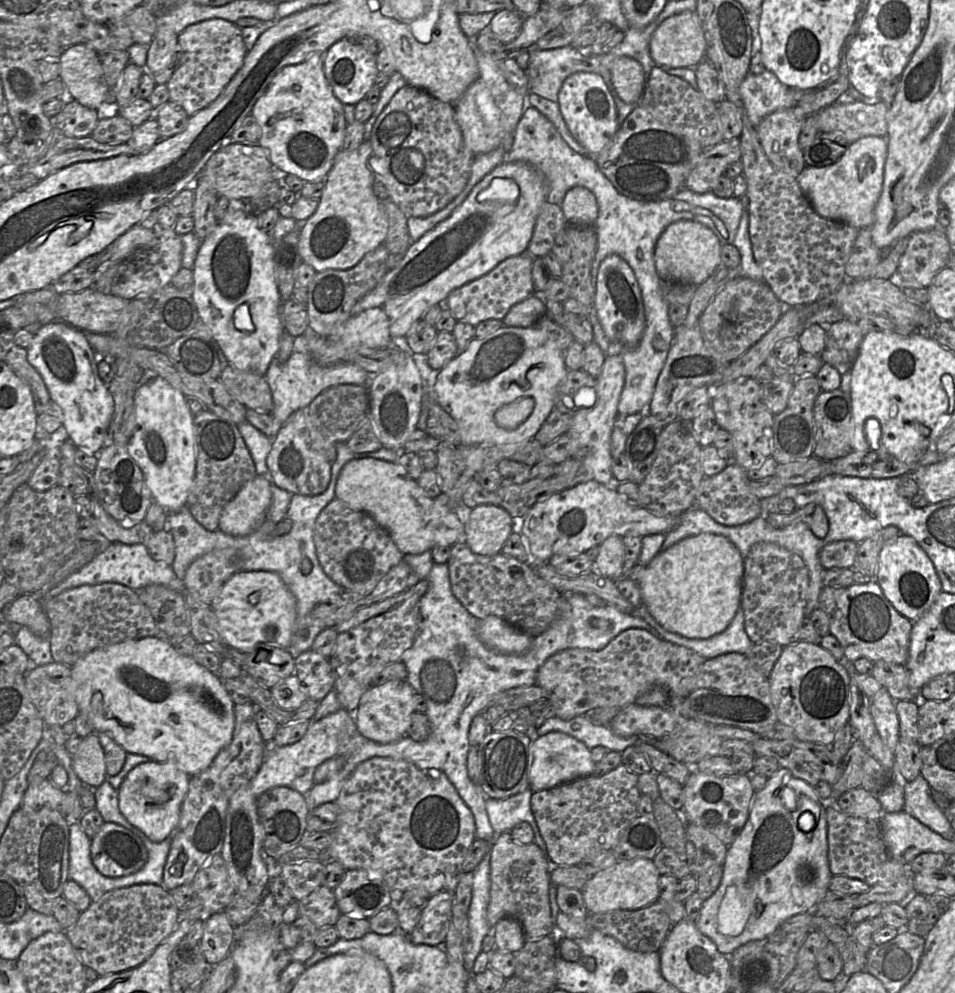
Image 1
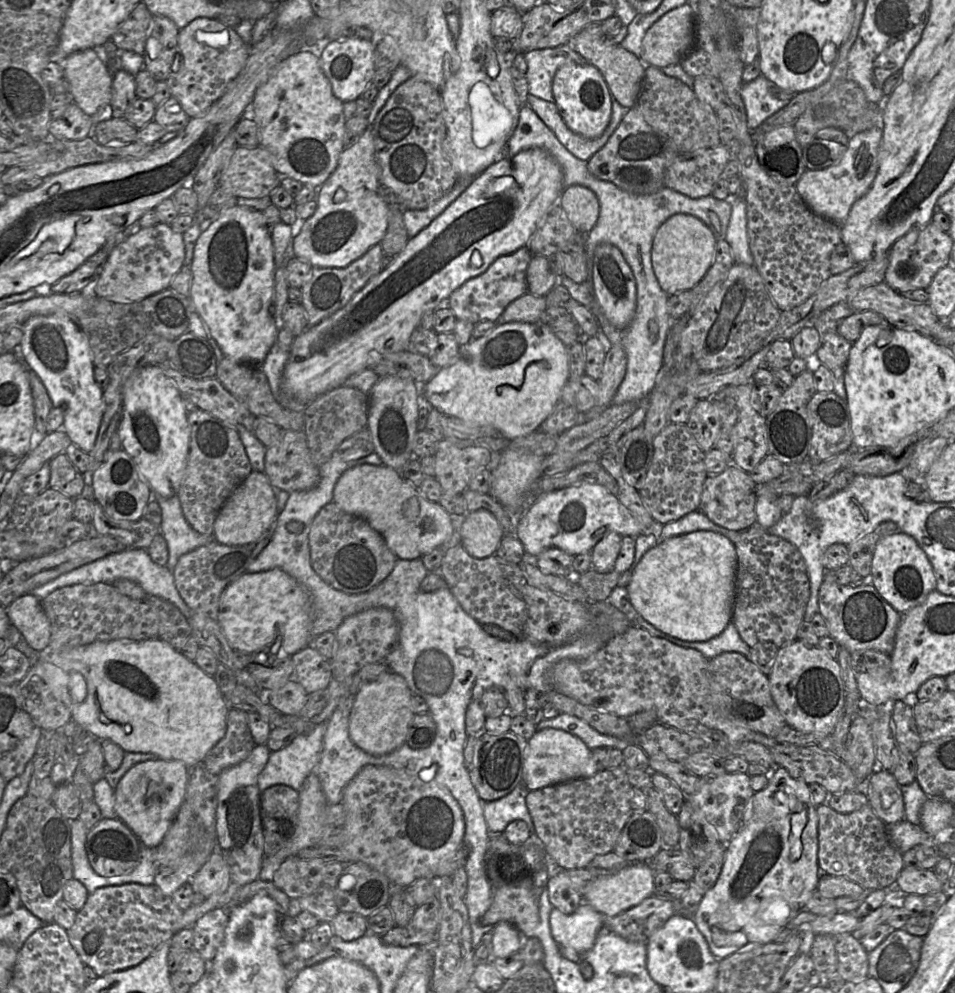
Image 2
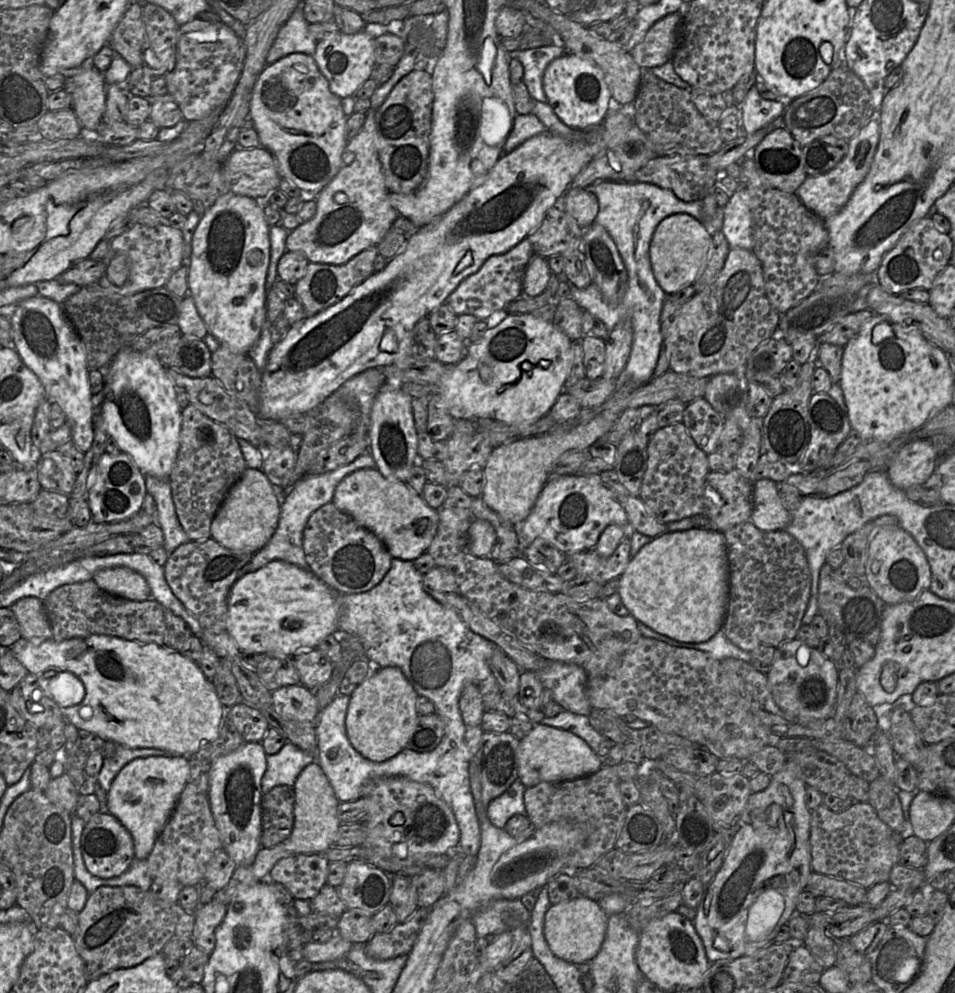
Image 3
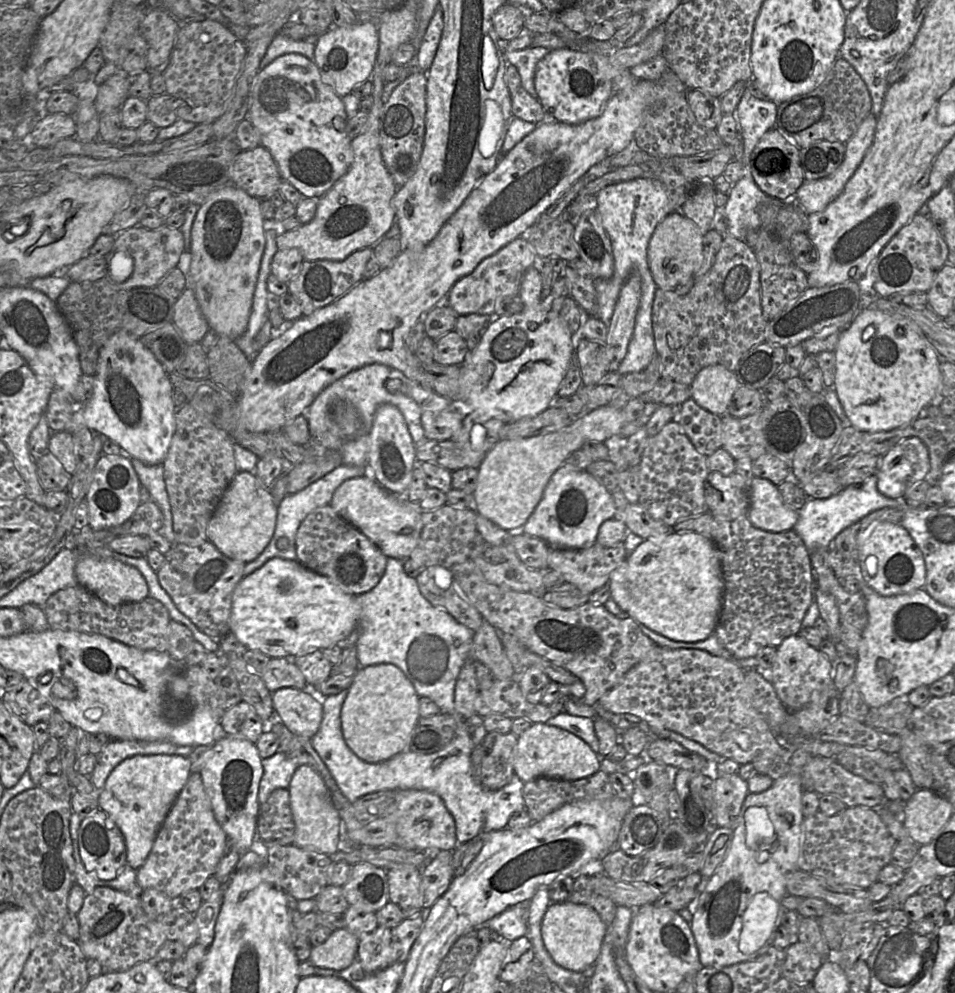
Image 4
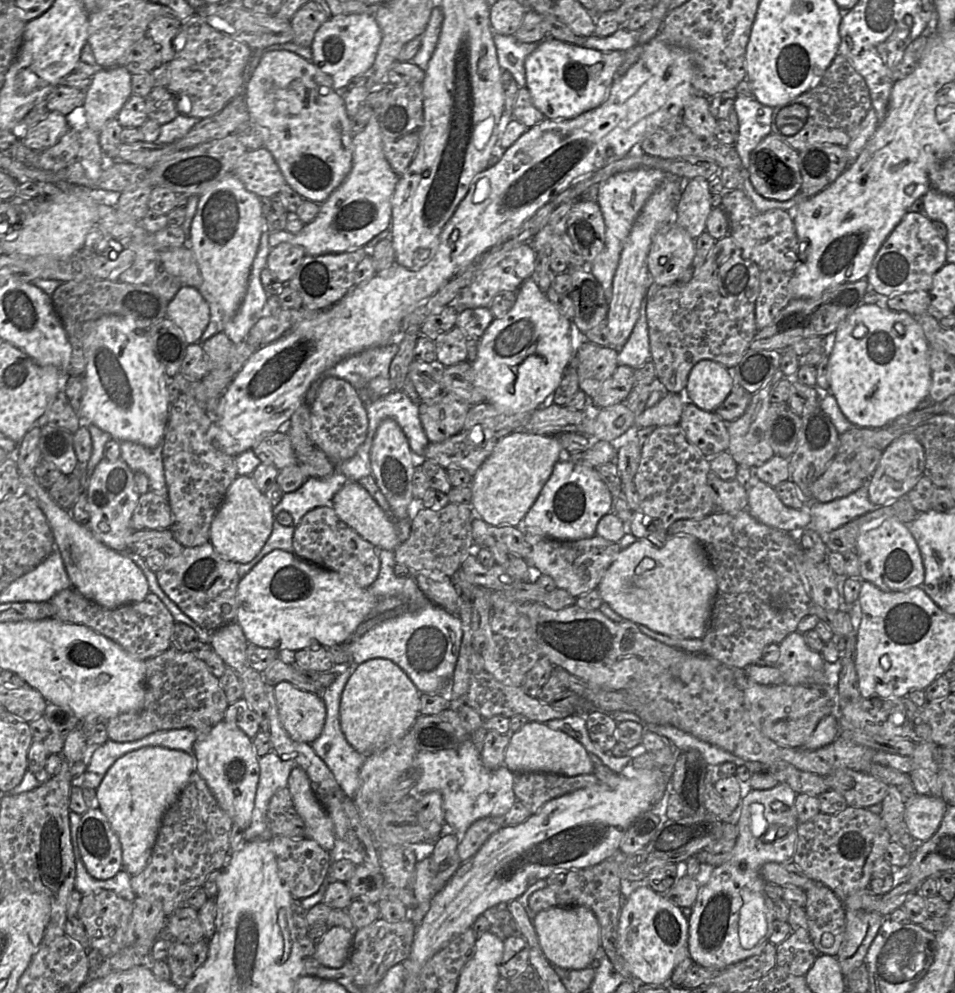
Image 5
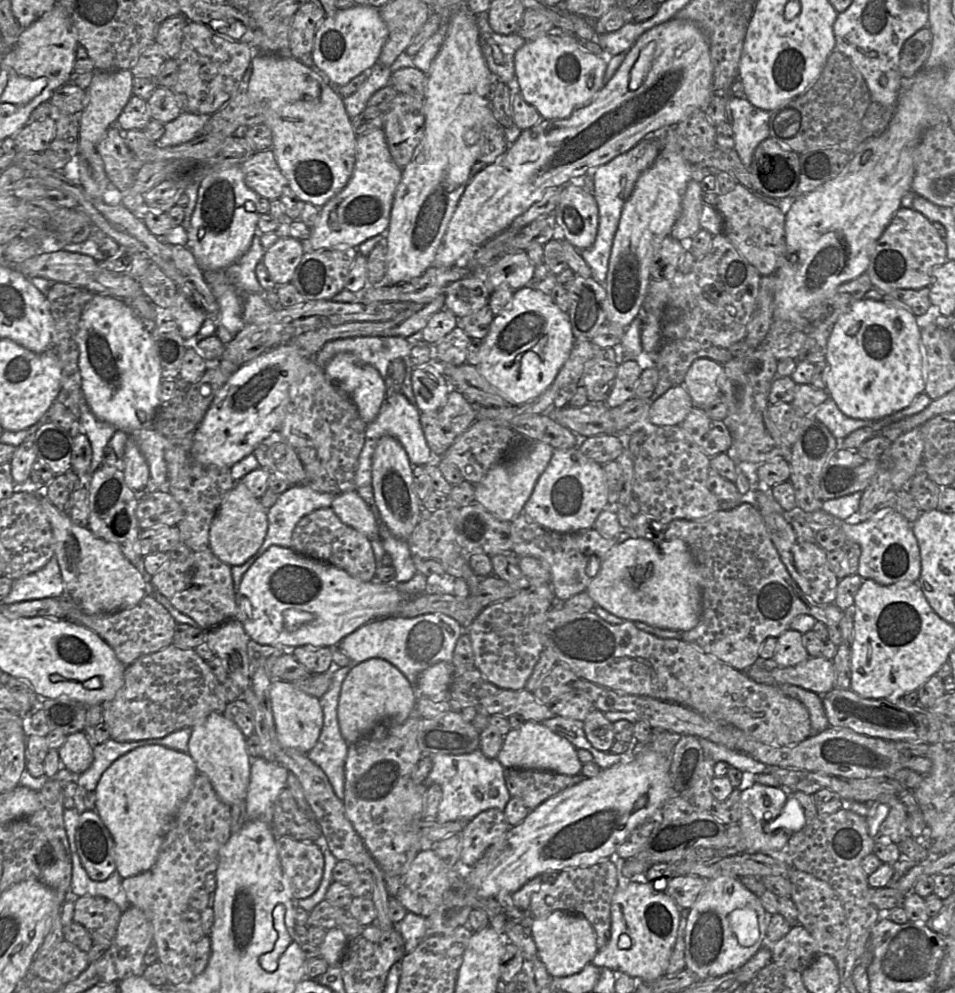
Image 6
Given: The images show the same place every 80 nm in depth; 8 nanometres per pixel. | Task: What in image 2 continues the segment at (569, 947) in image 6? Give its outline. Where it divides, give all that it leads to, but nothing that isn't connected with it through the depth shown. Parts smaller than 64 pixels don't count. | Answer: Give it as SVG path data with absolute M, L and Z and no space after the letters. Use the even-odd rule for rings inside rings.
M585 901L571 914L554 907L549 918L551 934L559 946L571 947L581 954L594 945L604 918Z

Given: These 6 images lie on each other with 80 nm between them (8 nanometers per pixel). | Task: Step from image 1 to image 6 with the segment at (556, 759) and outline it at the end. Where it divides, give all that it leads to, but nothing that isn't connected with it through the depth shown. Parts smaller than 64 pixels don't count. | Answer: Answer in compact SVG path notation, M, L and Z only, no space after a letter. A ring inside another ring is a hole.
M525 721L519 728L511 729L504 736L497 760L504 768L542 770L567 776L580 774L583 767L577 748L570 741L534 721Z

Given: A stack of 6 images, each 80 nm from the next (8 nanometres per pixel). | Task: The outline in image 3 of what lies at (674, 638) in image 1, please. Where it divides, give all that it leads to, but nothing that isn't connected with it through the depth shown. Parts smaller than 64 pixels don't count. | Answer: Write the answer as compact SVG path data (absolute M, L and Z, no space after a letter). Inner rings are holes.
M722 628L711 639L702 643L685 643L665 635L663 637L669 638L668 644L672 646L700 650L716 660L725 658L736 658L745 662L750 662L751 660L750 652L744 651L731 643Z

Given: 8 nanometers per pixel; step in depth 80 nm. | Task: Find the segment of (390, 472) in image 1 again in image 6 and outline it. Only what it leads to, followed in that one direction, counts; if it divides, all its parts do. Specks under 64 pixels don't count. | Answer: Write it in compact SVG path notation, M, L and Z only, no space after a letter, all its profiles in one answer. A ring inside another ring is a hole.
M357 491L337 494L331 508L347 526L363 534L369 540L379 540L379 520Z

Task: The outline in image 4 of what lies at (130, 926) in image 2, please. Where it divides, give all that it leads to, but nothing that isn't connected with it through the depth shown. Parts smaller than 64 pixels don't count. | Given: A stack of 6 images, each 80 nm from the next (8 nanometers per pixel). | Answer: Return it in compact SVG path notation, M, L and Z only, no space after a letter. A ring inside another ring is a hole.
M97 887L86 895L77 917L80 925L79 945L85 957L97 960L104 972L126 971L138 963L153 960L166 941L176 941L190 947L199 936L195 914L183 906L150 918L143 910L140 898L109 887Z

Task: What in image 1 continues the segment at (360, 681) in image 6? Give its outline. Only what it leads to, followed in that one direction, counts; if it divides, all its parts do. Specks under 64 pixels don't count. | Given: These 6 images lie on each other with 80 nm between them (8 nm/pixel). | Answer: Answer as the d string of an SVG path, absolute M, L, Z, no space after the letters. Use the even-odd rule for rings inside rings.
M389 680L371 686L362 696L354 712L358 732L378 744L390 744L406 735L411 715L415 712L414 690L406 680Z

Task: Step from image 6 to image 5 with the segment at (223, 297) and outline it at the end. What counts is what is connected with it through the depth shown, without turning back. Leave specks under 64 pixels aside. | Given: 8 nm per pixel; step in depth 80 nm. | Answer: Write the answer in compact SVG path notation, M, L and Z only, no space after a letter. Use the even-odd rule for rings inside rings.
M263 232L251 267L245 298L236 314L222 324L222 332L234 345L243 342L257 321L265 317L262 316L262 310L267 302L268 294L264 290L260 274L264 268L267 268L267 258L271 251L268 239L269 232Z

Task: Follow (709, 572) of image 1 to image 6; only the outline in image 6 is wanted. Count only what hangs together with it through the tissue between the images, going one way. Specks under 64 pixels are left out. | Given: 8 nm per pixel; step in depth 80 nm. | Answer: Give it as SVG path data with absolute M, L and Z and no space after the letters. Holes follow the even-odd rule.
M637 537L616 543L606 553L598 573L592 578L585 592L595 604L615 616L629 621L641 621L662 629L689 631L700 619L700 571L687 544L681 539L653 542Z

